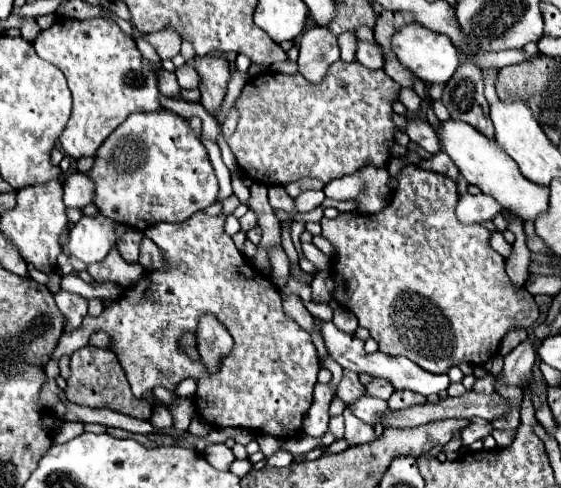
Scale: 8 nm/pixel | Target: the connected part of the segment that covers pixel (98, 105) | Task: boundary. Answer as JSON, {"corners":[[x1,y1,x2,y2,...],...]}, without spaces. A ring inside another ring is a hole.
{"corners":[[57,17,53,27,45,29,39,33,35,39,35,51,41,59,53,63,63,71,67,77,71,95,73,95,73,113,63,129,59,141,63,151,71,159,81,159,81,157,95,157,99,145,131,115,137,111,161,111,161,101,159,101,159,71,161,67,151,63,149,59,143,59,139,53,135,41,121,31,121,27,111,21,111,19,67,19,67,17]]}

